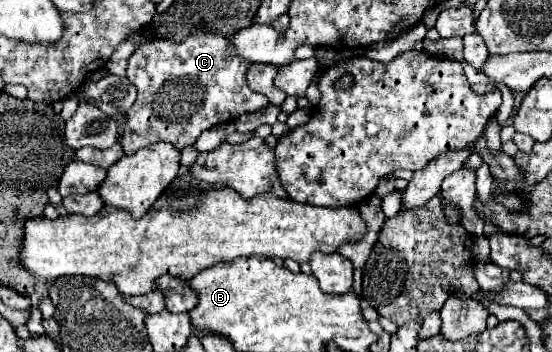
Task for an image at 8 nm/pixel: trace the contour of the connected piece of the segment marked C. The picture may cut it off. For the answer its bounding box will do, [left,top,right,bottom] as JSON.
[118,30,270,154]

